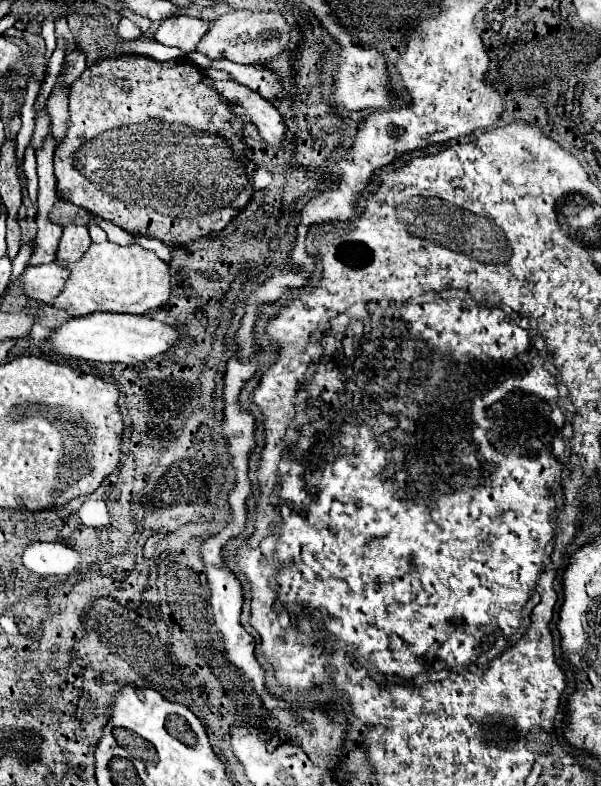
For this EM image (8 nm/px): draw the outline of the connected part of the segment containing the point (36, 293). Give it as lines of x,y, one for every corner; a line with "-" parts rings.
50,262
28,268
20,276
20,280
24,282
26,296
52,304
52,300
64,290
64,284
68,280
68,270
56,262

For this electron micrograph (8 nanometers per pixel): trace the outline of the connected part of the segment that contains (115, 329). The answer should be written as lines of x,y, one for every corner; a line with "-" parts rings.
88,314
80,318
70,318
52,336
52,350
64,356
96,360
96,362
122,362
138,364
146,362
158,354
168,352
178,344
182,332
176,326
150,318
146,314

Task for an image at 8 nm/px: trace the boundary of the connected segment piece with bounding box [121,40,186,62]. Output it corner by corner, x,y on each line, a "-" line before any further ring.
133,41
129,44
122,44
121,50
130,50
135,54
146,55
156,61
166,61
176,58
184,58
186,55
178,48
164,46
156,41

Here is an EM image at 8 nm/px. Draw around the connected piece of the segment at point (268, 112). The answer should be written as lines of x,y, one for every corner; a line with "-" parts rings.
214,82
214,88
228,100
234,102
236,110
242,112
248,120
252,120
260,132
260,136
272,144
272,146
282,146
286,126
282,122
282,116
278,110
266,102
260,94
254,90
236,84
236,82

